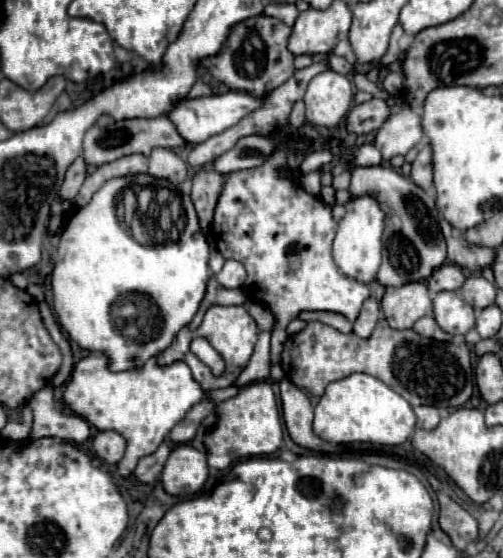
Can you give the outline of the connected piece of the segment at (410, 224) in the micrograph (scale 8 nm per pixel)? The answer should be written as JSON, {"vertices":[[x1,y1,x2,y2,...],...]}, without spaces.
{"vertices":[[327,138,325,146,335,158,347,160,347,170,351,170,351,186,349,186,351,198,371,196,379,202,381,210,385,212,385,232,383,232,385,252,381,270,377,274,377,282,383,286,401,286,407,282,419,282,423,278,429,278,433,270,443,266,443,262,447,260,447,248,439,228,441,216,435,208,435,198,425,190,417,188,409,178,405,178,401,172,395,172,395,168,391,166,385,164,367,168,355,166,353,152,345,148,341,138]]}

